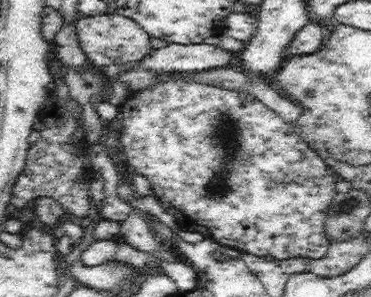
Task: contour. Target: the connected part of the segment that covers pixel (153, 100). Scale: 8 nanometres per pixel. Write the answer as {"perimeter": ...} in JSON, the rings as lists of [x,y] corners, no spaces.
{"perimeter":[[[176,73],[172,77],[164,77],[163,74],[158,82],[154,82],[152,88],[132,92],[127,100],[119,105],[119,113],[122,119],[119,143],[122,146],[122,152],[127,156],[128,164],[136,169],[136,173],[148,178],[152,194],[160,200],[160,204],[168,214],[174,216],[179,229],[188,230],[188,232],[200,232],[205,236],[212,236],[221,245],[252,253],[256,256],[265,257],[270,254],[278,260],[292,257],[321,259],[327,255],[331,242],[325,237],[324,225],[327,208],[330,206],[333,196],[338,193],[335,189],[338,178],[330,171],[322,158],[309,147],[307,142],[304,142],[297,135],[293,125],[287,123],[276,112],[260,103],[260,100],[250,94],[236,92],[229,90],[229,88],[188,81],[188,74]]]}

